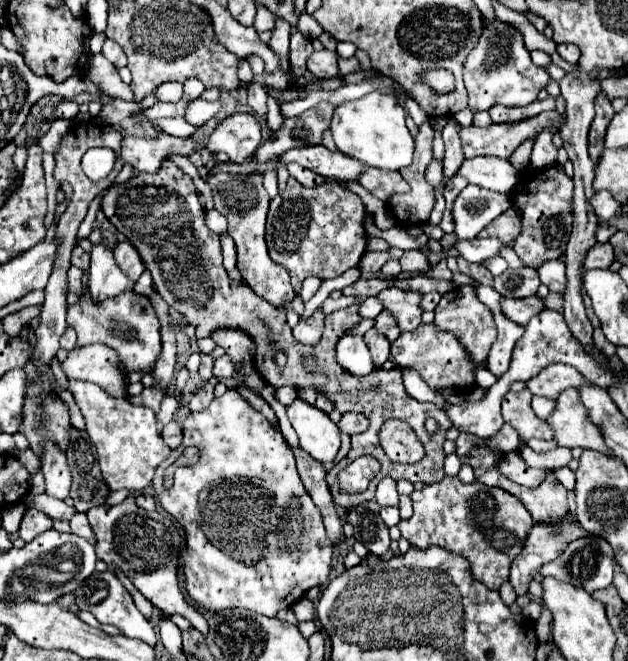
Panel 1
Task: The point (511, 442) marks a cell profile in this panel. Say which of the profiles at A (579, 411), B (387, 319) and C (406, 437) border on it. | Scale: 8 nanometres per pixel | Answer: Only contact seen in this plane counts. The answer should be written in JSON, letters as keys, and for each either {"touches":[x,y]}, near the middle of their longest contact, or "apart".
{"A":"apart","B":"apart","C":"apart"}

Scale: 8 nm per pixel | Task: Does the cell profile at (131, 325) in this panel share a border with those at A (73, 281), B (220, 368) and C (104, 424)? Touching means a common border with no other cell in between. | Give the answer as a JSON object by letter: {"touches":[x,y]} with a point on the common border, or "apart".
{"A":{"touches":[82,290]},"B":"apart","C":"apart"}

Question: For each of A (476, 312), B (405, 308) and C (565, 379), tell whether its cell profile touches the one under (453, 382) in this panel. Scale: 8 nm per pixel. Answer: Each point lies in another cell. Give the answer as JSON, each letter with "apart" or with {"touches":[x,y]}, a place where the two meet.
{"A":{"touches":[458,341]},"B":{"touches":[411,330]},"C":"apart"}

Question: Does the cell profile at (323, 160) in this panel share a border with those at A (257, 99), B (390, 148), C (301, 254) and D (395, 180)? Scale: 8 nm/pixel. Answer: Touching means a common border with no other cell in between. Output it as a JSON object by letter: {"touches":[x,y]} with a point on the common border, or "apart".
{"A":"apart","B":{"touches":[352,157]},"C":{"touches":[335,181]},"D":{"touches":[361,174]}}

